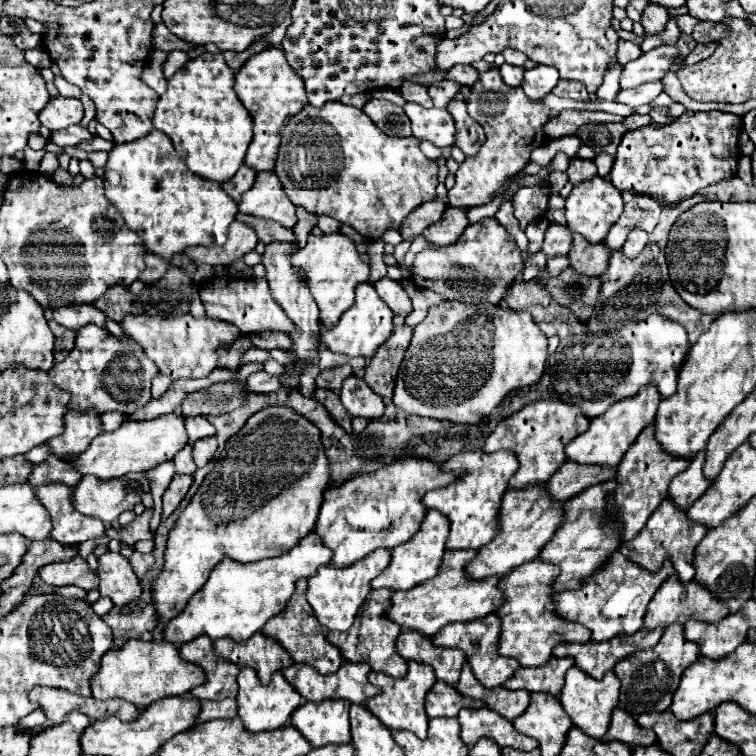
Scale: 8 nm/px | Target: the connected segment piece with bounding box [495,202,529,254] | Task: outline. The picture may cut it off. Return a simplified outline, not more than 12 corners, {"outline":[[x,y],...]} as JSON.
{"outline":[[503,202],[495,220],[513,236],[519,250],[527,254],[525,232],[513,216],[511,202]]}

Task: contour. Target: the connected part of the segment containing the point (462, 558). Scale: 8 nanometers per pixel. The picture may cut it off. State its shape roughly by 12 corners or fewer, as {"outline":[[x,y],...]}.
{"outline":[[447,550],[441,572],[393,592],[389,620],[435,636],[497,610],[501,576],[473,580],[475,550]]}

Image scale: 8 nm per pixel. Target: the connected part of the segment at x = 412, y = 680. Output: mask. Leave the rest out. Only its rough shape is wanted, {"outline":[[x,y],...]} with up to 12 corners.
{"outline":[[409,662],[403,678],[371,672],[381,694],[367,708],[389,728],[425,740],[429,664]]}

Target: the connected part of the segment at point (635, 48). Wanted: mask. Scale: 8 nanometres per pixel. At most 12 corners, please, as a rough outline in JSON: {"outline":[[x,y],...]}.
{"outline":[[619,40],[617,62],[627,64],[643,54],[637,42]]}

